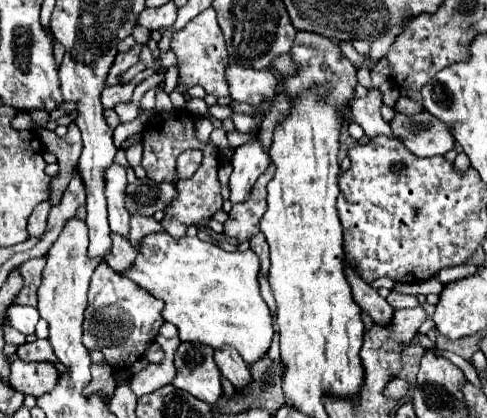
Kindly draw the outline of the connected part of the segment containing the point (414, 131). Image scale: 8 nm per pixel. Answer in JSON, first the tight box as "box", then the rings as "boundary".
{"box":[390,112,454,156],"boundary":[[[430,112],[414,116],[396,114],[390,122],[392,134],[416,156],[442,156],[454,146],[454,138],[444,122],[434,118]]]}

